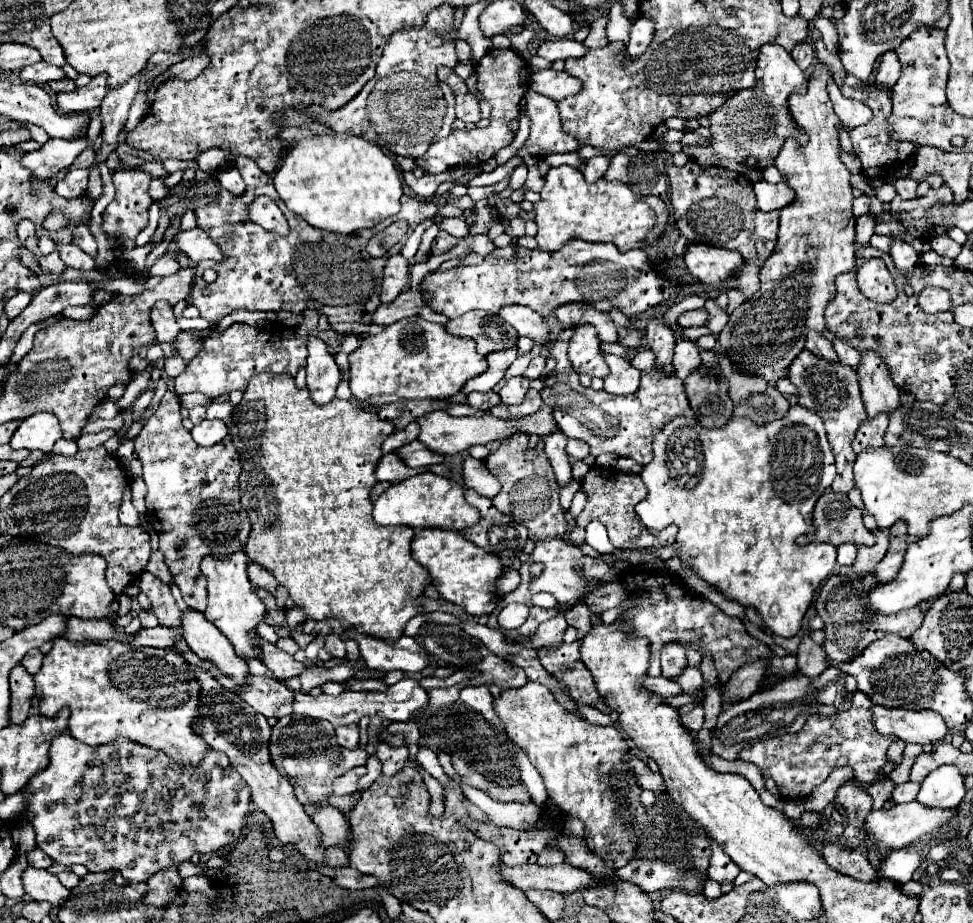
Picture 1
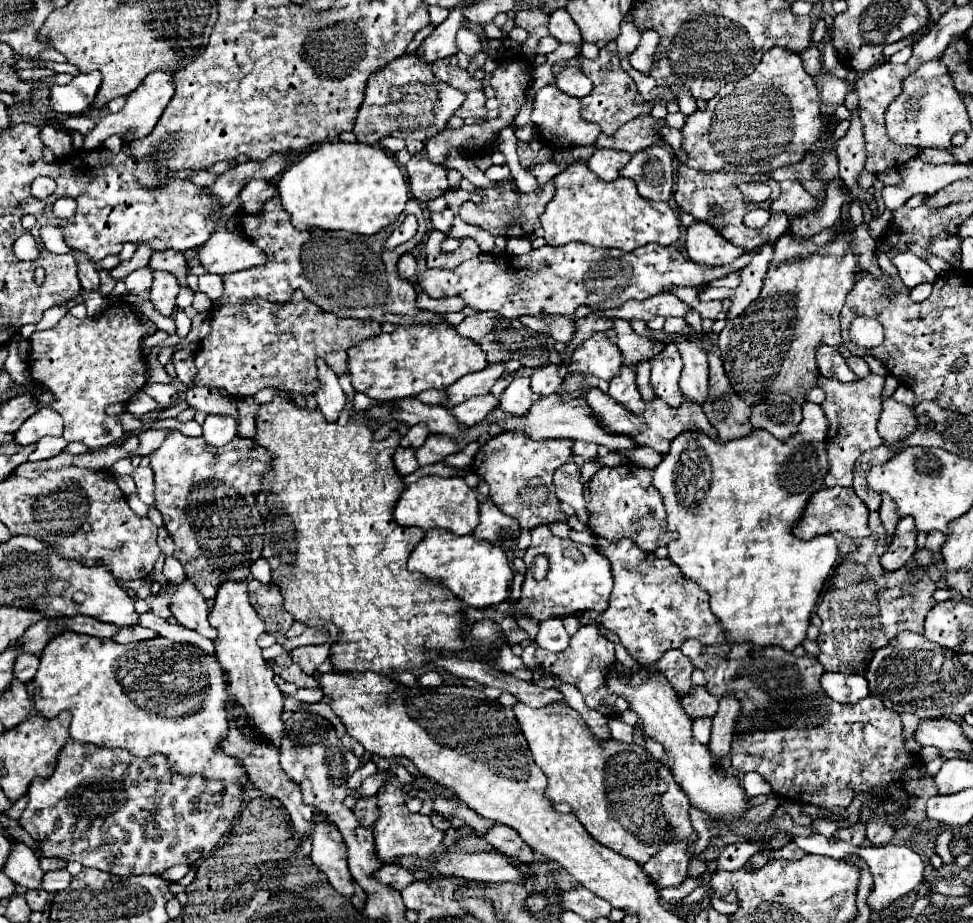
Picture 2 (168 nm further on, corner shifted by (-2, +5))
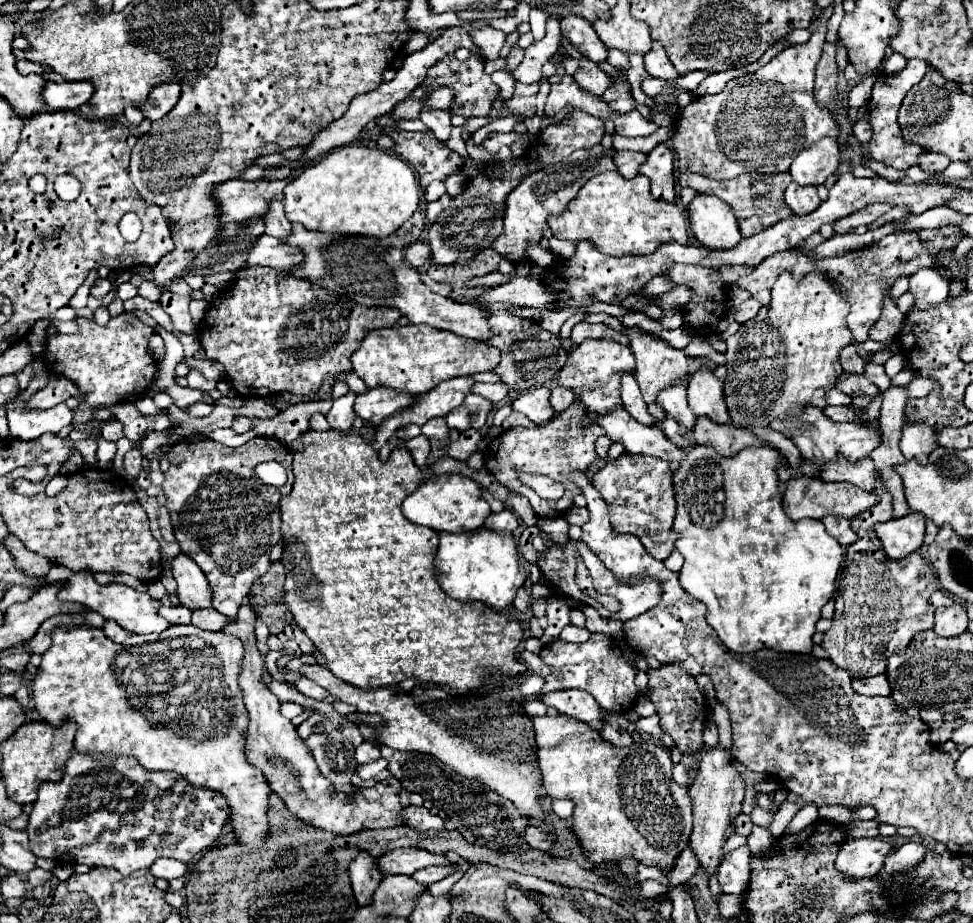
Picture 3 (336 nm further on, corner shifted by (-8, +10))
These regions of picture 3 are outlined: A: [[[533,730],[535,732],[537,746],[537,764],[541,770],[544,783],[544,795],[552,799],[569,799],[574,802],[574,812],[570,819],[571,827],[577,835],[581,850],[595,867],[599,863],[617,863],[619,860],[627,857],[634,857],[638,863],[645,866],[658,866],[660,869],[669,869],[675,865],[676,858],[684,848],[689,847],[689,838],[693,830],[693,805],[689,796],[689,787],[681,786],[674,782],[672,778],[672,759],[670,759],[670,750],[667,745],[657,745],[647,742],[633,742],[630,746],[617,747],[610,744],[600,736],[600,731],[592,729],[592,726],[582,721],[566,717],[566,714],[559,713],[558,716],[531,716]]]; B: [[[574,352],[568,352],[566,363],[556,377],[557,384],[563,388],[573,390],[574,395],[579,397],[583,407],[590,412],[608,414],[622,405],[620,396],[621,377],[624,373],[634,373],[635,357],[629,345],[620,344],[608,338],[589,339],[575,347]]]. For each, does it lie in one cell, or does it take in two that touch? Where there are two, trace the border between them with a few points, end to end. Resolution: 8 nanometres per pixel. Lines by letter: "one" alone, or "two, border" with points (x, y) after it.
A: one
B: one

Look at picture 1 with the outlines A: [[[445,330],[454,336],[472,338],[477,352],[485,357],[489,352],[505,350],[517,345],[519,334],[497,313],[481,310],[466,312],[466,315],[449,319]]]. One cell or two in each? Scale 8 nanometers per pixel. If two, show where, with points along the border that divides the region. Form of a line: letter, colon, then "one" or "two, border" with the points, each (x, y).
A: one

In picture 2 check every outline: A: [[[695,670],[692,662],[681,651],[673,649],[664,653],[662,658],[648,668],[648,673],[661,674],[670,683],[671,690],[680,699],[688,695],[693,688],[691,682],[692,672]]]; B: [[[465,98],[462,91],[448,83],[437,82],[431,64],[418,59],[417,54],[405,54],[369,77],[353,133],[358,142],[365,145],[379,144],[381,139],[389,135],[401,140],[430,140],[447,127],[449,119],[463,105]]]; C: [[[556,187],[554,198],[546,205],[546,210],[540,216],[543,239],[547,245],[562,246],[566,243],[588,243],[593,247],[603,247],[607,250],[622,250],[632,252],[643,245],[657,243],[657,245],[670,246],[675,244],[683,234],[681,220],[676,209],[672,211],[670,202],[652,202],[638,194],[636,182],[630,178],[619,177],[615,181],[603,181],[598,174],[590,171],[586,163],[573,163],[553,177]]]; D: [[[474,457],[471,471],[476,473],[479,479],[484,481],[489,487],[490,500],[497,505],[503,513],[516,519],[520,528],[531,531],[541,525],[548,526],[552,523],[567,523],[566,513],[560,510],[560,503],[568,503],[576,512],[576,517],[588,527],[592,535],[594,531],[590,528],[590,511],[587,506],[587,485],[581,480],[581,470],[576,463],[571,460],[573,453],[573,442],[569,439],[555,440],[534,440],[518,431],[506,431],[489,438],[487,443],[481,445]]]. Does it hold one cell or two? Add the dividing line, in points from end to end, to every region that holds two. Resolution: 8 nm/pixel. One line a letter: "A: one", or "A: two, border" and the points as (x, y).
A: one
B: one
C: one
D: two, border (571, 460), (559, 467), (552, 476), (554, 494), (560, 502)

